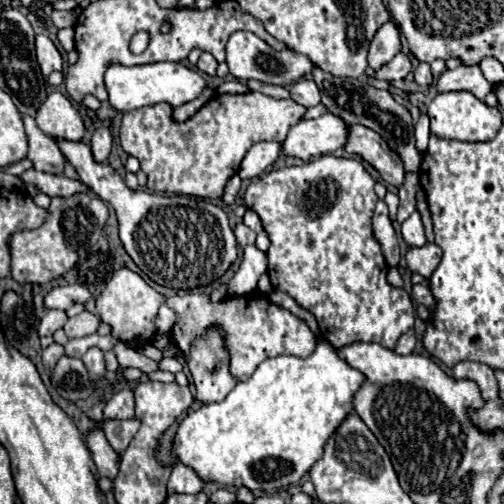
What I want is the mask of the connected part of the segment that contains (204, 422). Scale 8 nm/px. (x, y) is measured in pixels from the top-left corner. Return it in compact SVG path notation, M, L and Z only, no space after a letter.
M320 341L316 351L306 359L292 355L266 359L250 379L238 381L238 385L226 395L224 401L202 405L200 409L190 411L178 423L172 451L180 463L192 467L204 483L222 483L232 487L244 485L252 491L270 491L300 483L310 467L322 457L328 437L354 411L352 395L362 381L362 373L342 361L326 341Z

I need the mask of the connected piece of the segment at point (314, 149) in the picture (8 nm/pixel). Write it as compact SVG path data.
M324 113L318 119L304 119L298 125L292 125L282 141L282 153L308 161L312 157L342 149L346 139L348 125L340 117Z

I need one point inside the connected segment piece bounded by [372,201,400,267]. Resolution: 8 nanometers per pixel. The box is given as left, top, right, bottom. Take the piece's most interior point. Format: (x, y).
(384, 233)

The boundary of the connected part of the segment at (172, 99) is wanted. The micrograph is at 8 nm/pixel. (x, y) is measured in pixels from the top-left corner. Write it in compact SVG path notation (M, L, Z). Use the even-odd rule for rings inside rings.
M150 63L150 65L136 65L136 67L110 65L104 81L108 89L108 101L116 111L132 111L138 107L148 107L158 103L180 107L192 99L198 99L206 87L204 77L182 63Z

